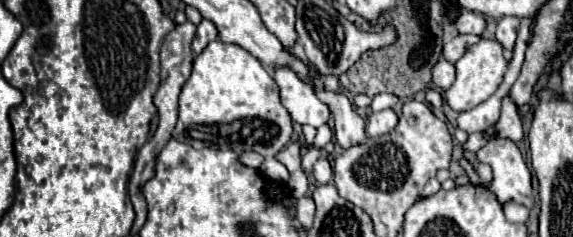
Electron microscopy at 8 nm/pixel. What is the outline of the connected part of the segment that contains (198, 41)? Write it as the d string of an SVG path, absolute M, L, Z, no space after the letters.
M202 19L202 23L198 25L198 31L196 31L196 37L192 41L192 51L194 53L200 53L210 41L214 41L218 37L218 29L212 21L208 19Z

